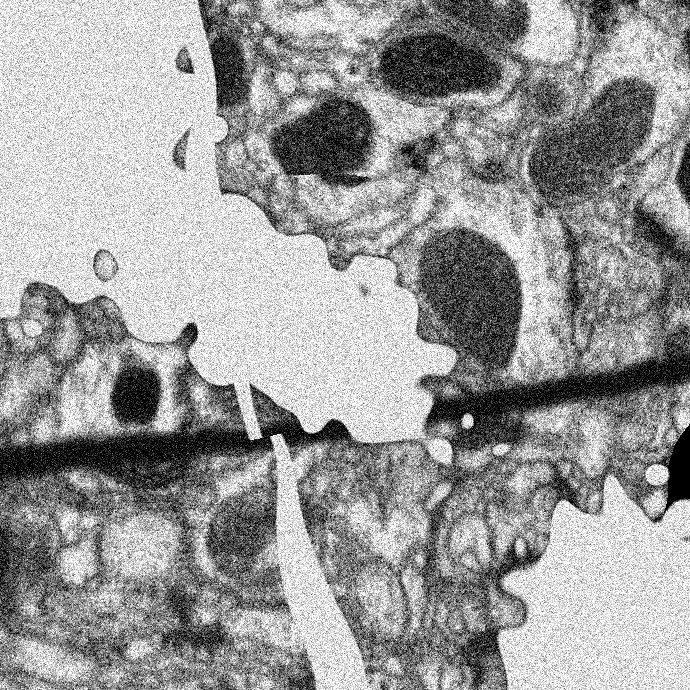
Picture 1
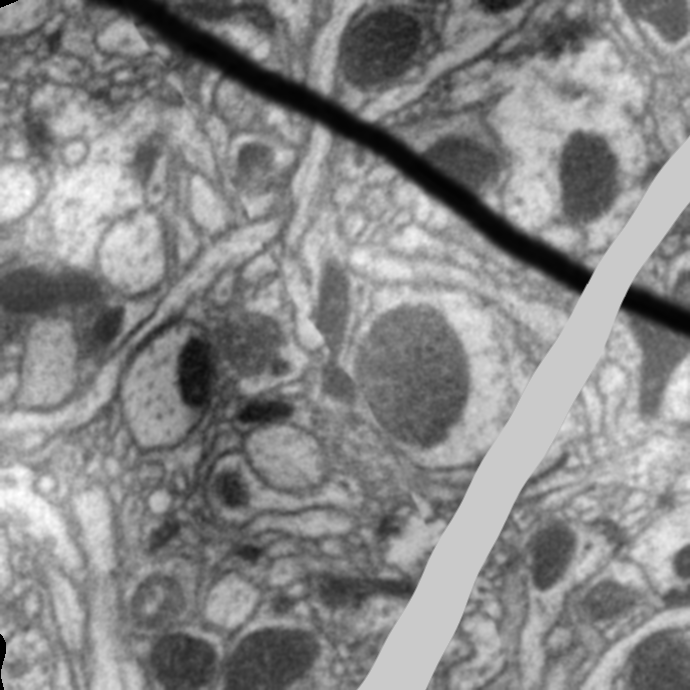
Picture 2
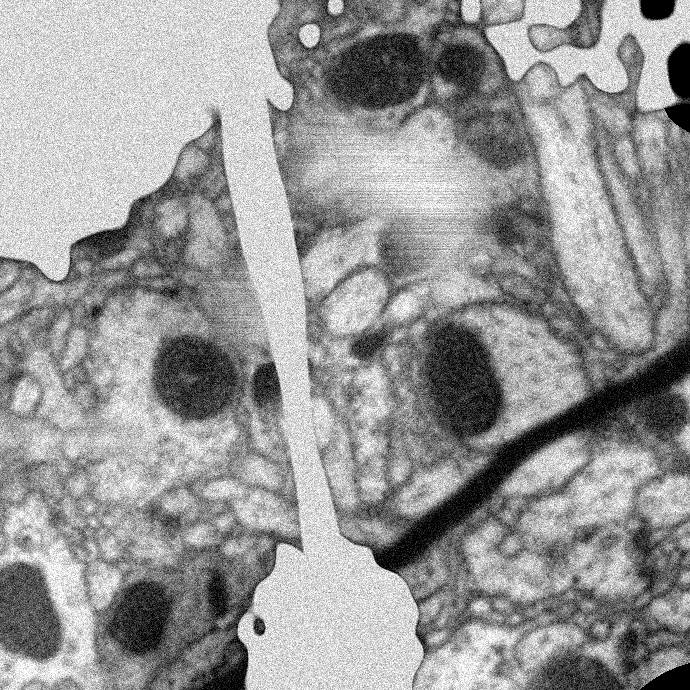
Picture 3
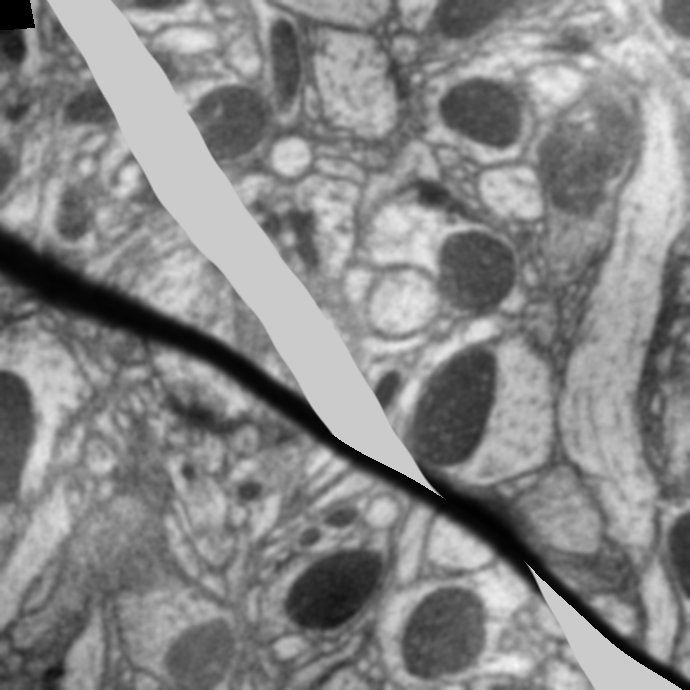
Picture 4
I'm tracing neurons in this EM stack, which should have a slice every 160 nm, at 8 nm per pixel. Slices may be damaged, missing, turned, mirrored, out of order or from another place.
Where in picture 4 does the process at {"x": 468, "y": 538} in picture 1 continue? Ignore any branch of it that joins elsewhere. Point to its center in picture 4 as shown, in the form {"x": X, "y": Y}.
{"x": 515, "y": 193}

